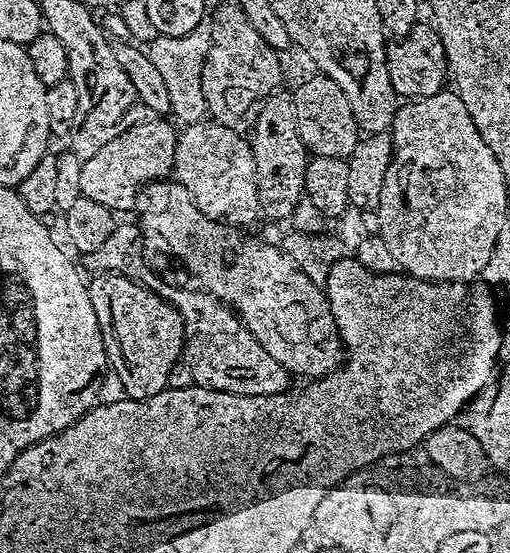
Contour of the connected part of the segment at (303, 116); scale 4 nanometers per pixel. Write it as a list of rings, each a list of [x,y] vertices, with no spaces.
[[[314,75],[299,90],[294,90],[293,100],[297,107],[297,131],[301,131],[301,139],[305,147],[317,157],[351,156],[361,139],[358,124],[354,121],[353,110],[349,100],[337,83],[331,78]]]

